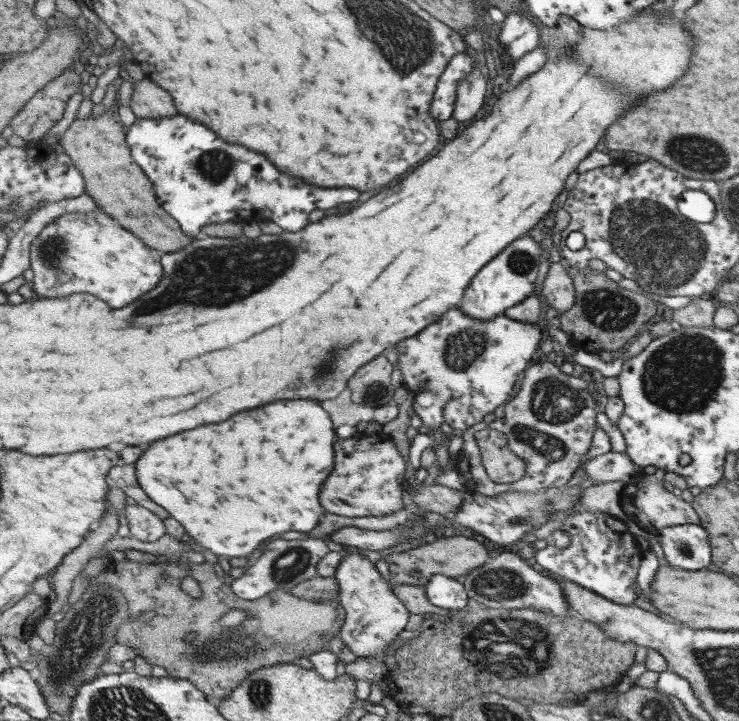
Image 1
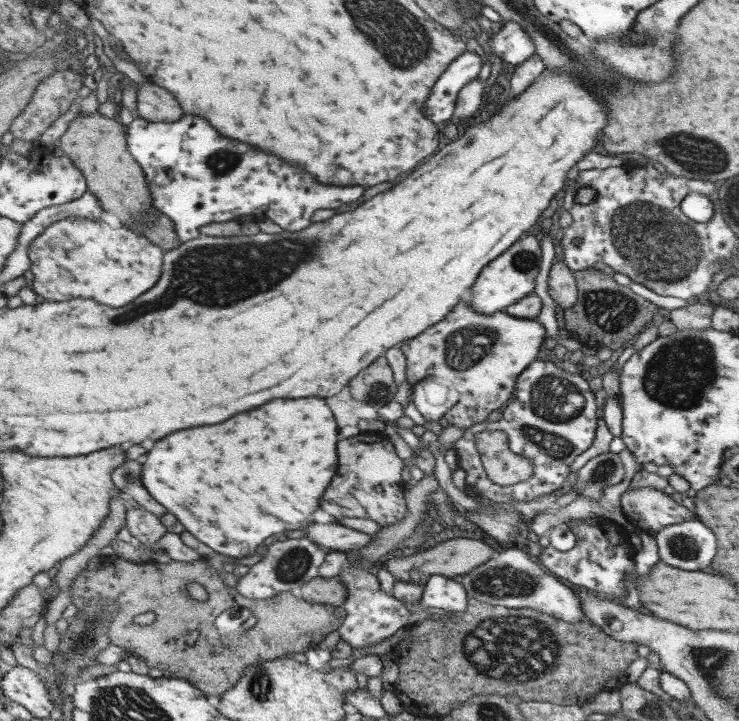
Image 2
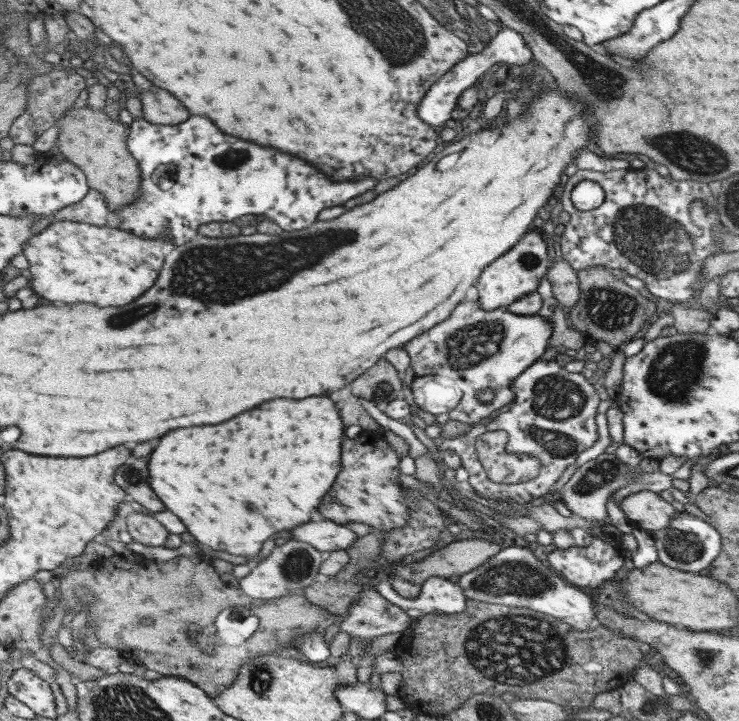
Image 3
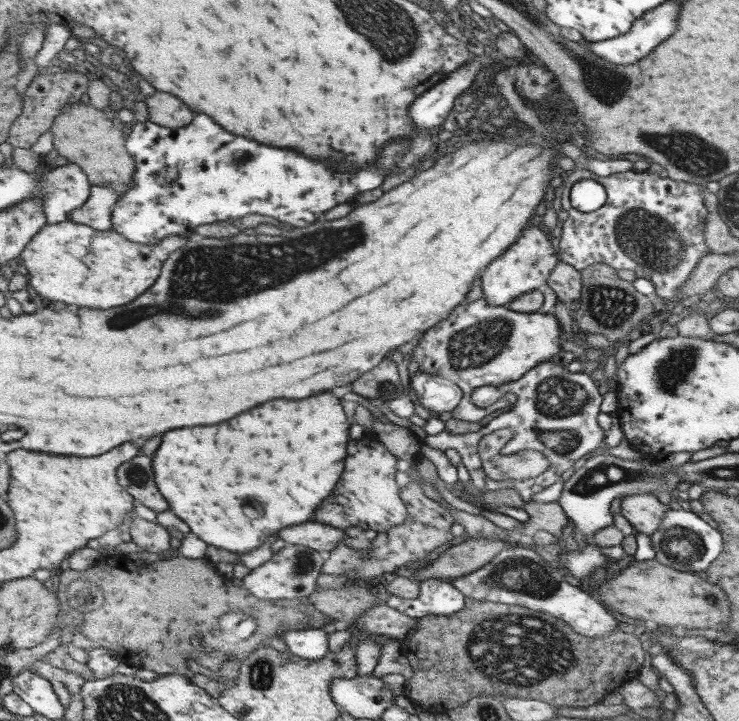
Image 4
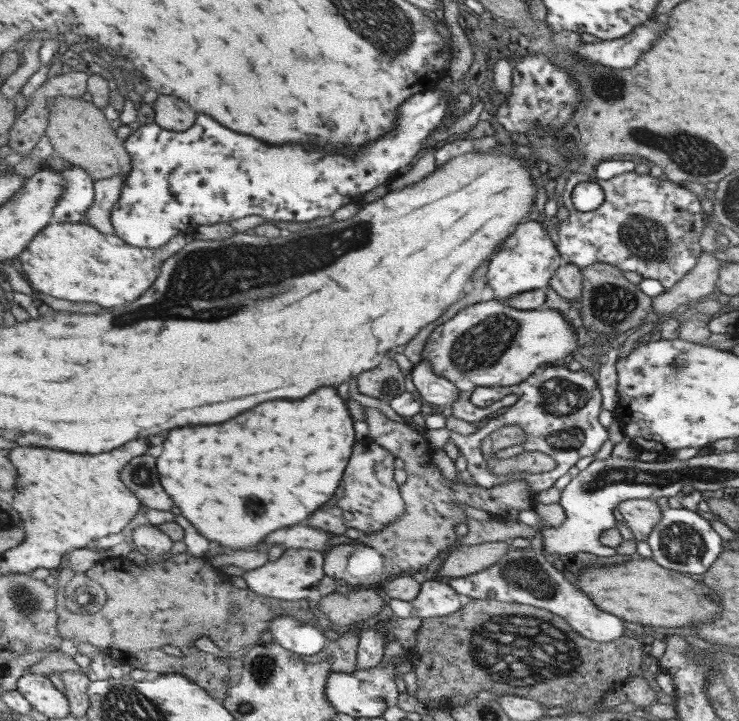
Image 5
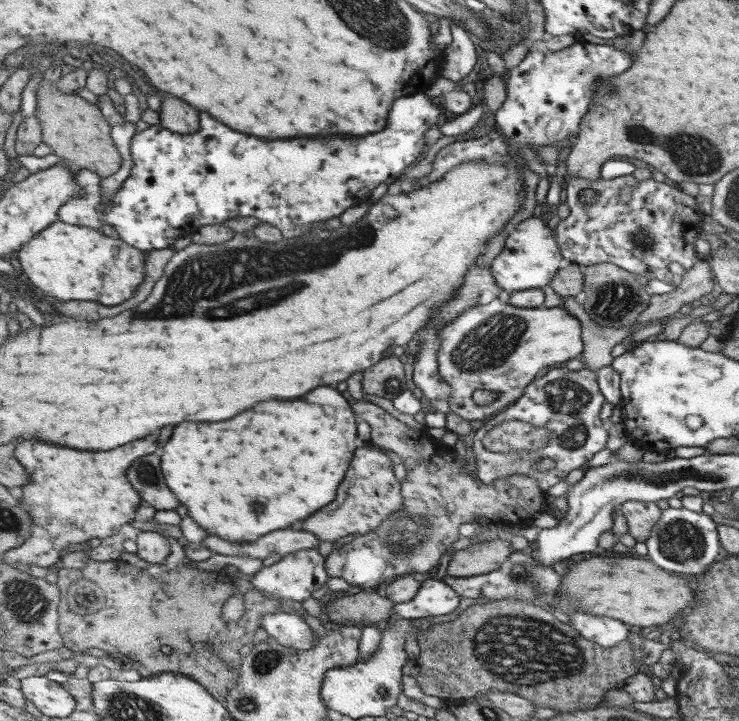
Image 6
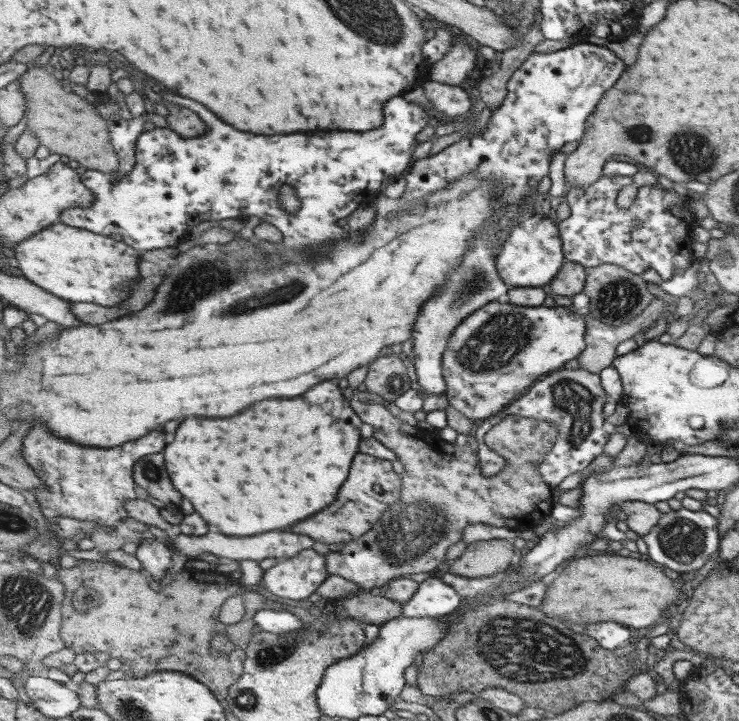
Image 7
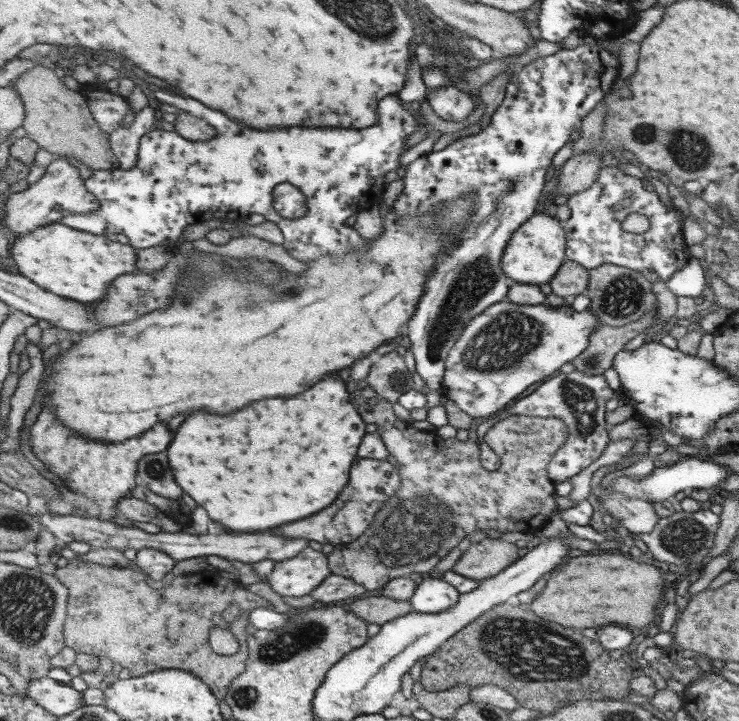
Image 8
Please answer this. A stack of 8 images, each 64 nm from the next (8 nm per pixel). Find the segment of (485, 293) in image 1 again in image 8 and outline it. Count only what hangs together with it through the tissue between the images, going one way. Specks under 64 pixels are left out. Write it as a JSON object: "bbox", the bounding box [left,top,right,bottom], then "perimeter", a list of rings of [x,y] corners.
{"bbox":[503,213,568,285],"perimeter":[[[537,213],[513,233],[513,238],[509,241],[503,256],[503,270],[514,282],[535,285],[550,283],[568,260],[566,254],[568,242],[563,222],[547,213]]]}

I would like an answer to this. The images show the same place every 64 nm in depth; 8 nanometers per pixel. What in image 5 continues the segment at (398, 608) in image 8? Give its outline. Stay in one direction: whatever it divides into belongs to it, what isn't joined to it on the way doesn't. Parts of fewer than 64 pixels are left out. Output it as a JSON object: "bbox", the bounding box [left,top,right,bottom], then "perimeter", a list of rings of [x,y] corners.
{"bbox":[318,588,389,626],"perimeter":[[[349,588],[347,593],[345,592],[335,592],[335,593],[329,593],[328,595],[325,595],[323,598],[318,599],[320,601],[320,607],[319,609],[327,616],[327,618],[340,626],[345,626],[349,624],[355,624],[356,622],[365,622],[367,618],[378,618],[380,615],[379,612],[383,610],[383,606],[385,604],[389,605],[388,603],[385,603],[385,600],[377,594],[377,592],[373,591],[373,588],[363,588],[358,590],[353,590],[352,588]]]}

